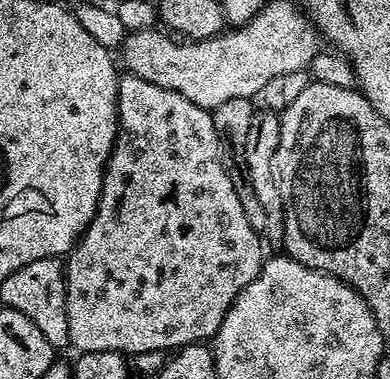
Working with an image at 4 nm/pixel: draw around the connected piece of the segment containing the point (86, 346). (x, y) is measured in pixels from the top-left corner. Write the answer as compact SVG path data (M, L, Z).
M123 75L118 81L118 133L112 154L106 163L106 173L102 183L102 193L98 199L98 209L92 222L82 234L82 239L70 249L64 260L66 270L66 301L68 302L68 334L70 344L83 352L120 352L135 354L142 351L177 350L186 344L201 344L213 341L220 330L220 322L228 314L232 302L260 274L264 263L262 248L263 237L252 228L244 215L244 206L240 206L240 198L236 198L236 190L232 186L232 178L228 178L228 170L220 158L218 131L212 122L207 109L196 106L196 102L188 102L184 94L176 94L176 90L164 90L164 86L152 86L152 82L144 82L144 78Z

